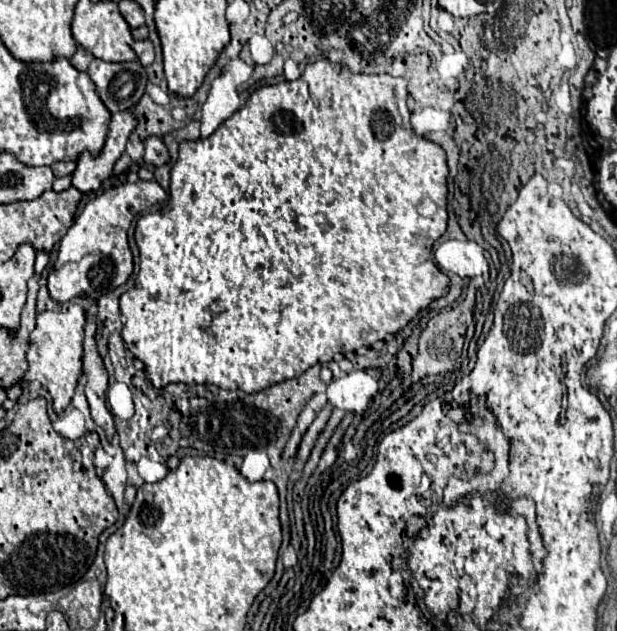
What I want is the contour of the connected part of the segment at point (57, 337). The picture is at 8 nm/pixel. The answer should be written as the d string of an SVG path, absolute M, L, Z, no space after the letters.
M69 304L69 308L59 312L41 312L37 316L37 326L29 334L29 368L23 376L25 382L39 382L53 396L53 408L61 414L73 394L83 368L83 336L85 336L85 310L79 304Z

